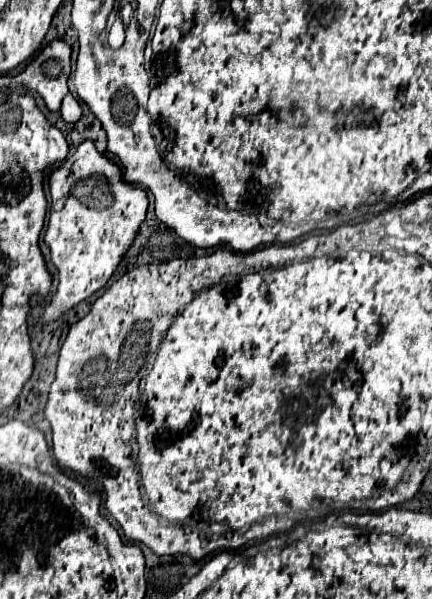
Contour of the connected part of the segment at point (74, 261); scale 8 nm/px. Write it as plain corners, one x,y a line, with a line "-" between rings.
83,141
79,149
53,171
49,187
51,213
45,241
51,249
51,261
59,271
59,285
41,315
43,323
55,321
63,311
105,287
123,253
129,249
149,205
147,193
123,181
121,169
101,155
93,141

